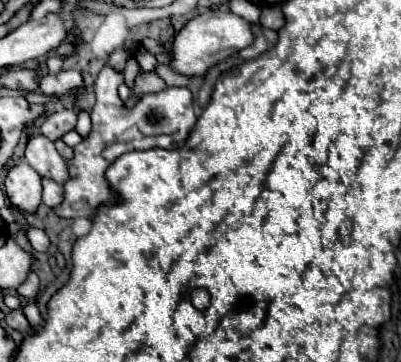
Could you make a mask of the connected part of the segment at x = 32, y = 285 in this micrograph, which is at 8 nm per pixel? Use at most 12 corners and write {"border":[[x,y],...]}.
{"border":[[36,272],[16,292],[26,300],[34,300],[38,294]]}

